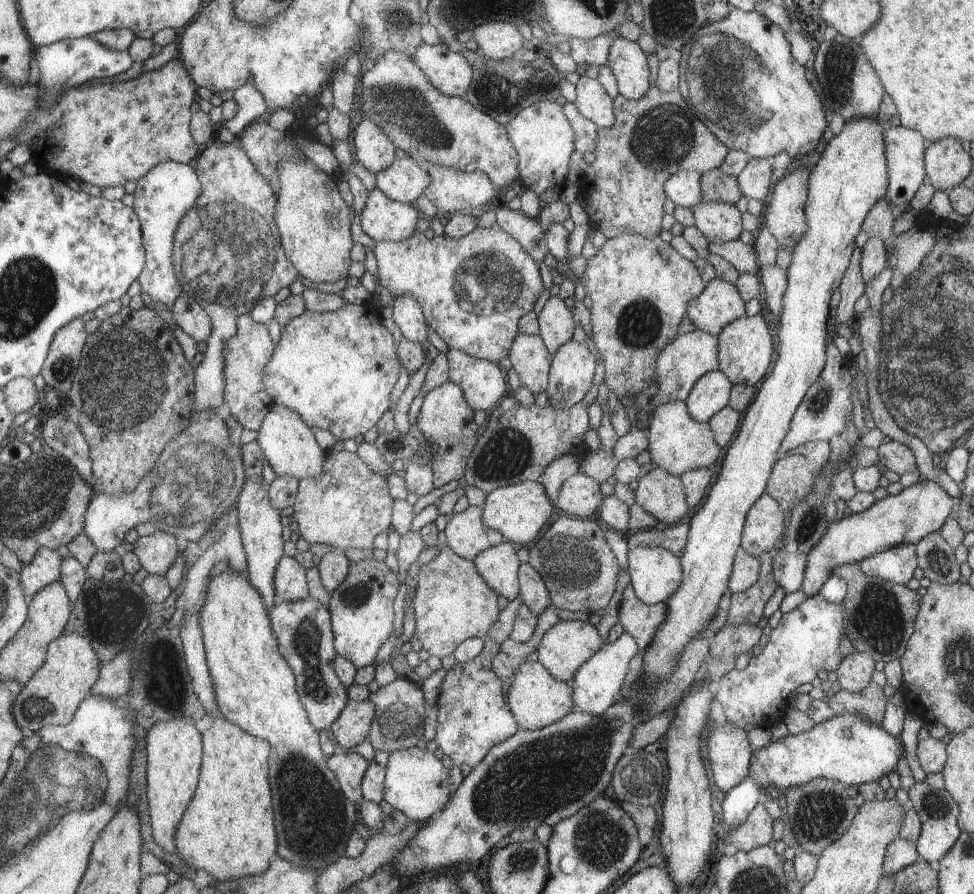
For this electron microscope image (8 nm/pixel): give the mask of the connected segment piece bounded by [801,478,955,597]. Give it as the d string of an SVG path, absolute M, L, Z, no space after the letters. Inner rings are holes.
M922 478L917 484L904 488L897 496L888 494L867 510L829 524L822 539L808 554L801 590L808 597L817 596L832 576L834 568L861 563L868 556L888 551L900 544L919 544L926 536L943 528L955 503L937 483L937 480Z

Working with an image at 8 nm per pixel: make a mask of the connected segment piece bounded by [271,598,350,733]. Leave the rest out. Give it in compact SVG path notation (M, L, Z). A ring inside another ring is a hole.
M309 598L293 602L277 603L271 607L271 628L278 638L279 648L295 677L296 691L307 716L322 733L332 728L350 702L347 686L335 673L335 634L332 634L329 606Z

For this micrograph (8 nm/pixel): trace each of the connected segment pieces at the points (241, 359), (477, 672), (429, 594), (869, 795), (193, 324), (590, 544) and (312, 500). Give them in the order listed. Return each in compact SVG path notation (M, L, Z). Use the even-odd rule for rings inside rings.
M248 313L242 315L240 332L236 332L227 344L226 367L224 368L227 385L223 398L228 403L232 415L245 430L260 431L263 421L274 405L263 384L263 376L266 374L266 367L275 353L275 348L268 326L252 321Z
M495 641L486 642L483 652L465 664L457 663L448 670L438 696L438 732L434 742L451 764L476 767L493 747L516 735L518 724L510 714L502 694L502 680L491 669L492 660L500 653Z
M448 546L439 547L440 554L436 556L428 564L424 564L418 572L418 586L416 588L416 596L414 596L414 616L416 617L415 636L418 636L422 647L428 655L437 656L443 659L453 654L461 643L473 637L486 639L490 628L496 624L498 620L498 596L496 592L490 590L491 586L483 580L478 570L474 568L470 560L460 557Z
M824 778L812 780L802 787L790 787L786 790L786 810L792 832L805 852L819 856L851 828L855 815L864 804L885 800L886 793L878 781L855 786Z
M183 295L171 307L175 324L197 341L206 341L211 334L211 321L209 315L200 304Z
M559 513L553 524L541 534L540 540L529 546L528 550L528 564L541 575L550 594L551 605L556 610L592 615L609 605L621 568L598 522L592 522L590 518L588 524L588 519L572 518Z
M330 450L322 474L299 480L299 488L293 503L293 520L298 524L300 537L312 544L326 544L334 551L345 553L349 549L373 550L374 540L390 529L394 500L388 494L388 484L382 474L376 474L355 454L346 450Z

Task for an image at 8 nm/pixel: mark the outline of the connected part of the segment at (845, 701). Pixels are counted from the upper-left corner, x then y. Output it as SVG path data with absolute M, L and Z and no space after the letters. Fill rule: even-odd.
M873 682L861 692L850 693L842 689L832 698L828 698L827 702L835 716L862 714L873 724L882 725L889 698L886 698L882 687Z

